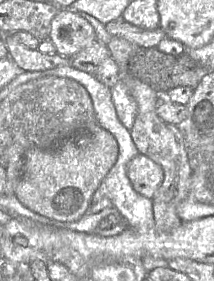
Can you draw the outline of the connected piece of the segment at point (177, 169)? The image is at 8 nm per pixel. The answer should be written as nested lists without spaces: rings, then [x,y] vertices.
[[[111,36],[108,48],[119,67],[120,81],[127,86],[130,94],[137,102],[137,115],[130,130],[131,137],[139,152],[158,163],[164,171],[164,179],[152,198],[155,228],[161,232],[171,231],[179,227],[183,222],[178,216],[177,206],[180,202],[188,199],[192,174],[181,127],[167,123],[159,117],[156,105],[160,94],[130,74],[128,69],[129,61],[138,47],[124,38]]]

